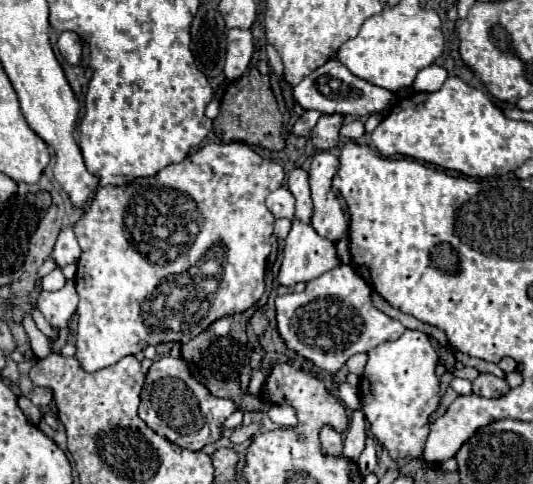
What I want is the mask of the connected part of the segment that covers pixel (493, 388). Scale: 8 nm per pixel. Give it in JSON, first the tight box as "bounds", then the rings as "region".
{"bounds":[472,374,508,398],"region":[[[478,374],[472,380],[472,392],[484,398],[498,398],[508,392],[508,384],[504,378],[496,378],[492,374]]]}

